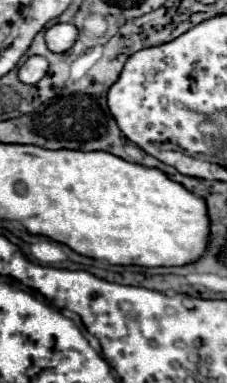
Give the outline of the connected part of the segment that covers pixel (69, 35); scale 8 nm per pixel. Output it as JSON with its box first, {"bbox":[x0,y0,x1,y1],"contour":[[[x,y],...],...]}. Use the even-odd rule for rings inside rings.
{"bbox":[45,23,79,53],"contour":[[[55,23],[53,27],[47,29],[45,41],[53,53],[65,53],[67,49],[73,47],[73,43],[77,41],[77,35],[79,31],[73,23]]]}

